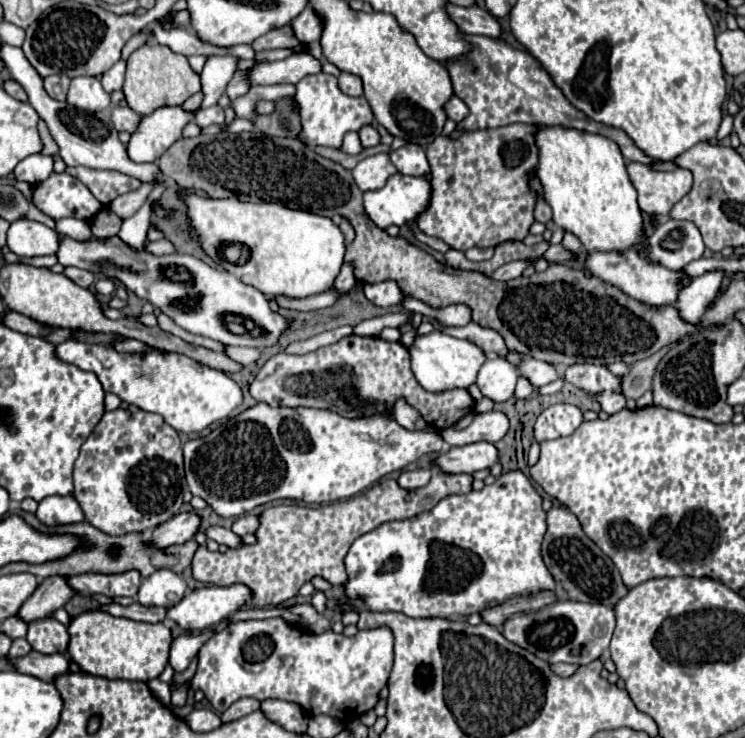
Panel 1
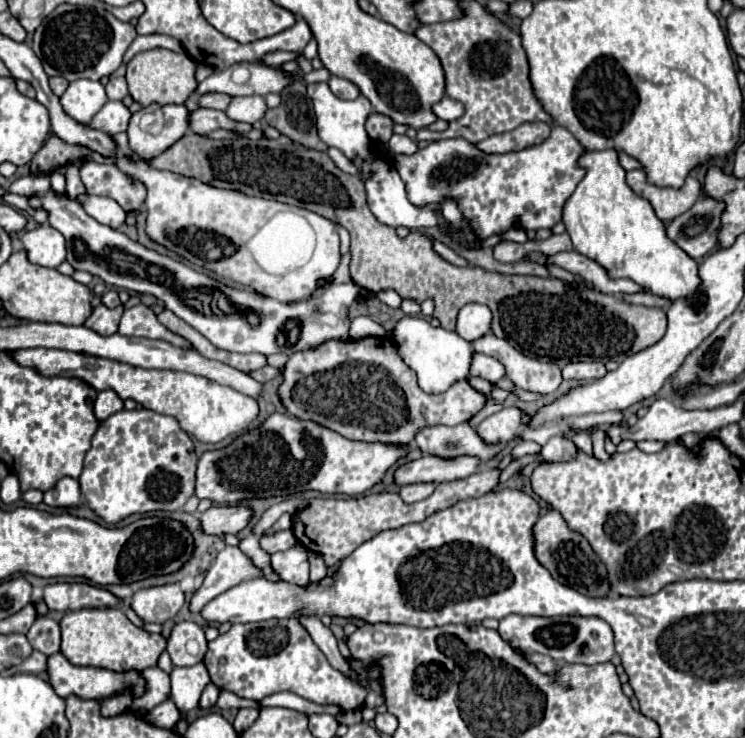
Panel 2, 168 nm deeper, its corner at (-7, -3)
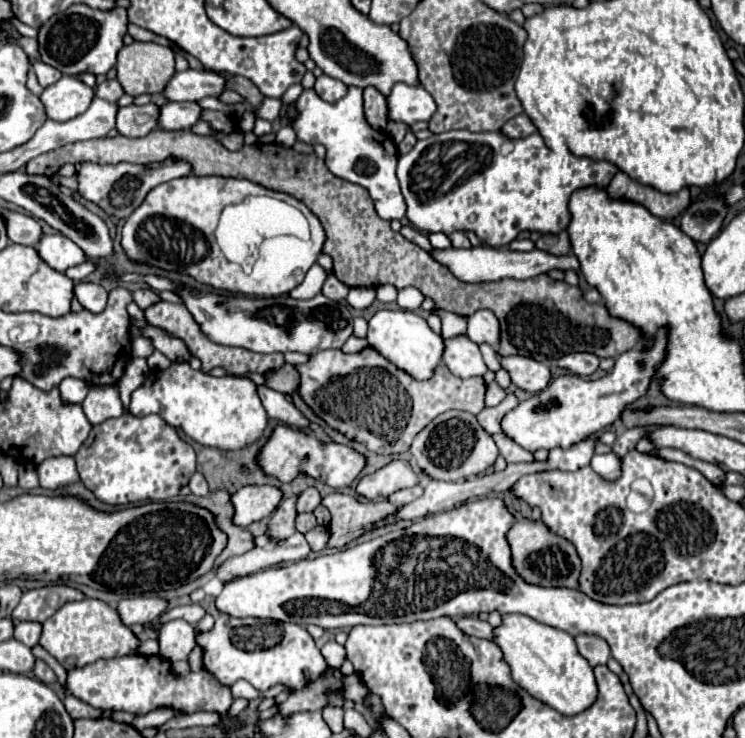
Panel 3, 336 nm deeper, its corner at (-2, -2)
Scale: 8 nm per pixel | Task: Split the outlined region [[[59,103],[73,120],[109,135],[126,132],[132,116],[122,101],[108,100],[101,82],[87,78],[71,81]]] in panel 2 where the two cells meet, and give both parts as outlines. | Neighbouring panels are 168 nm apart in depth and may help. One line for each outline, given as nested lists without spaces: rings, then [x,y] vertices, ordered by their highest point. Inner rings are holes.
[[[87,78],[71,81],[59,97],[65,114],[79,123],[90,122],[107,102],[102,83]]]
[[[108,100],[90,122],[84,122],[82,125],[113,135],[126,132],[131,116],[129,107],[122,101]]]

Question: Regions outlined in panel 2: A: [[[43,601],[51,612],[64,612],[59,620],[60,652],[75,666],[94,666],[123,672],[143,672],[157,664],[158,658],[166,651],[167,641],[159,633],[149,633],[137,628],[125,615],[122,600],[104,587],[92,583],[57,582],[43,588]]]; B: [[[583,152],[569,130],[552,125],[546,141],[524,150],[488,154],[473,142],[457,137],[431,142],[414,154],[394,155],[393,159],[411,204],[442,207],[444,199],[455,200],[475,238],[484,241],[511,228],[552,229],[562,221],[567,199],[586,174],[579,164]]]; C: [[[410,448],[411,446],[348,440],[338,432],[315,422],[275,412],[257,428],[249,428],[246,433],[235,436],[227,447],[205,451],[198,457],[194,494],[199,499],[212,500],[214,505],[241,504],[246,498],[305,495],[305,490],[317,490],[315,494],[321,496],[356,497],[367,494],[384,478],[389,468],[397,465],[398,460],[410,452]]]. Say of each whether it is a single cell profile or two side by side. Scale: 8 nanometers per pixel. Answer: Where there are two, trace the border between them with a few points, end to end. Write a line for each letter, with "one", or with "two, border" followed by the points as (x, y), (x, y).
A: two, border (120, 606), (80, 607), (65, 613)
B: one
C: one

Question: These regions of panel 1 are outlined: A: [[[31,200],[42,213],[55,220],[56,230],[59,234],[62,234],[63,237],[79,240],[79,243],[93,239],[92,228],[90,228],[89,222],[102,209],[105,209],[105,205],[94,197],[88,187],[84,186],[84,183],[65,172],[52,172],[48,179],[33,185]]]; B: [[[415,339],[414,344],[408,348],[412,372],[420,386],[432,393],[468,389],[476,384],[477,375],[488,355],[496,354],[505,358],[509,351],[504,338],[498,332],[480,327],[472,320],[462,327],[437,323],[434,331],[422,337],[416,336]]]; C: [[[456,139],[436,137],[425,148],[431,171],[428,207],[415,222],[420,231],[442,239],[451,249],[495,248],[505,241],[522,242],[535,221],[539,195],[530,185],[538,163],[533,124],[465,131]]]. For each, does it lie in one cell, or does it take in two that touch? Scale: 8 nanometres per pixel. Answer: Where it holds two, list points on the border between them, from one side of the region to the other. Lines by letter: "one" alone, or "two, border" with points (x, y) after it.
A: two, border (55, 220), (65, 216), (72, 216), (88, 222)
B: two, border (437, 325), (447, 334), (473, 342), (487, 355)
C: one

